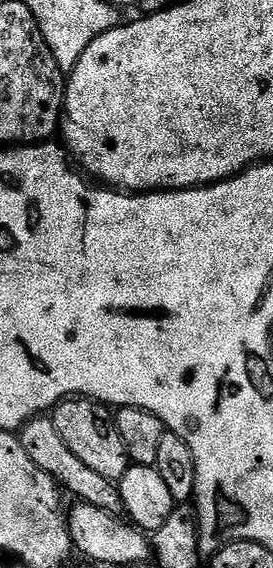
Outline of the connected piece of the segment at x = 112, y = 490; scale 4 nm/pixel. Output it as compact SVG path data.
M52 418L28 419L21 426L19 438L27 457L31 457L31 461L35 461L35 465L39 465L39 469L43 469L43 473L50 475L62 492L69 494L70 491L74 495L72 497L74 500L87 505L95 505L95 509L103 509L116 516L122 514L123 506L118 484L114 480L95 473L95 469L83 465L83 461L79 461L79 457L75 457L75 453L71 453L71 449L67 449L67 445L63 445L63 441L57 436Z

